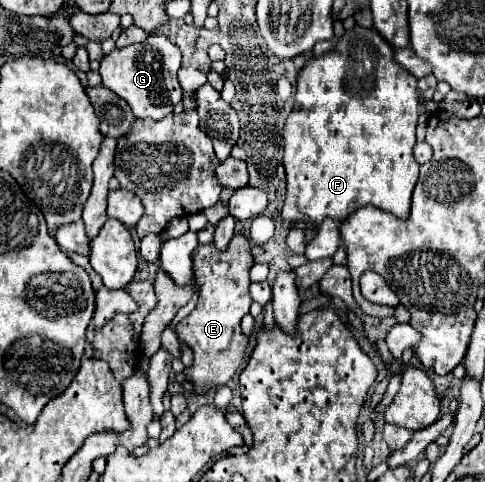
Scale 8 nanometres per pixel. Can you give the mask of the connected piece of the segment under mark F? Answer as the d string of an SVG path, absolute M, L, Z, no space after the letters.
M358 23L344 31L332 51L306 61L298 73L294 109L284 127L282 165L288 175L284 221L292 225L296 219L302 219L306 223L306 239L310 239L324 217L342 221L364 205L394 213L398 219L410 215L410 197L420 167L412 155L418 119L416 83L418 79L394 59L394 47L374 27L368 29Z

